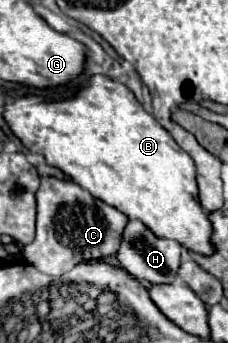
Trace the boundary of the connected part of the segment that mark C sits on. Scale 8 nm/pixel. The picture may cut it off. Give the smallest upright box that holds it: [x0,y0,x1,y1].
[23,178,129,276]

